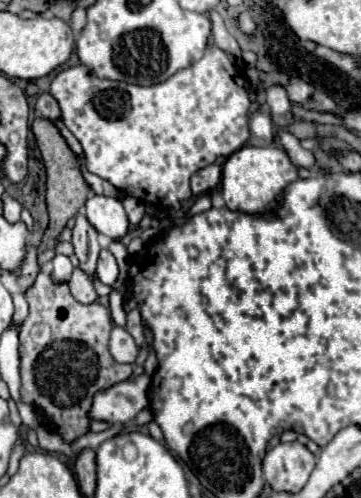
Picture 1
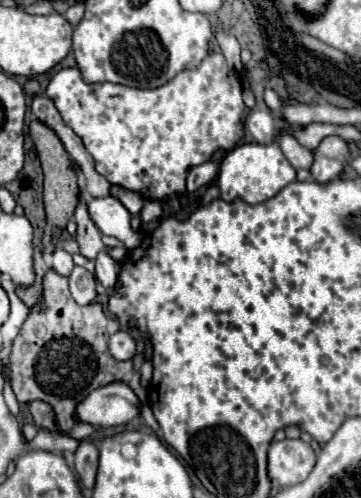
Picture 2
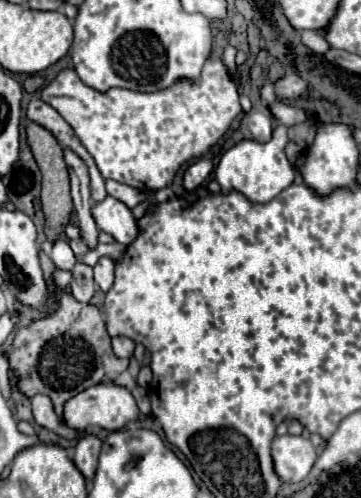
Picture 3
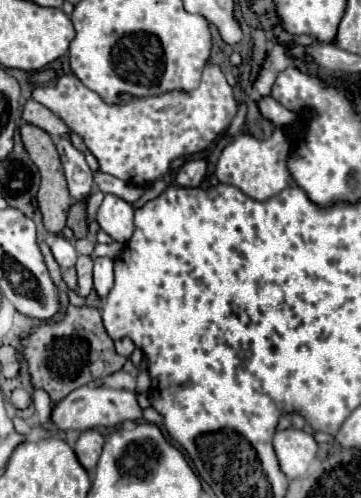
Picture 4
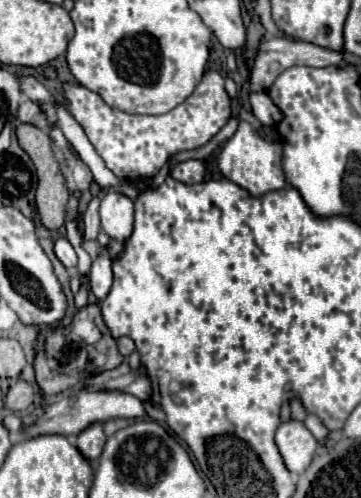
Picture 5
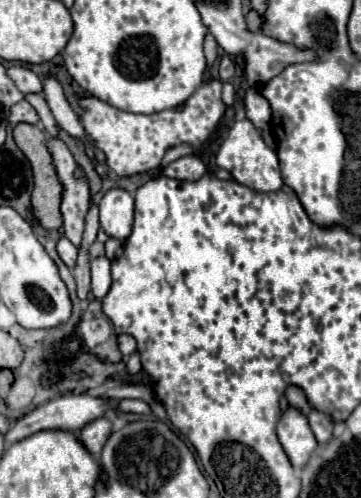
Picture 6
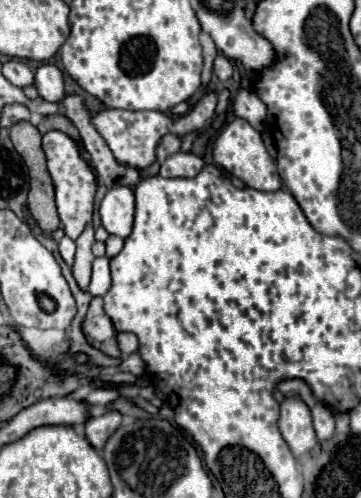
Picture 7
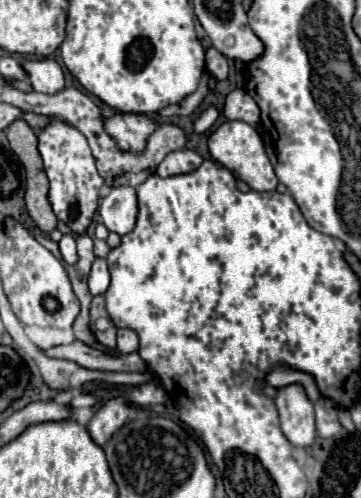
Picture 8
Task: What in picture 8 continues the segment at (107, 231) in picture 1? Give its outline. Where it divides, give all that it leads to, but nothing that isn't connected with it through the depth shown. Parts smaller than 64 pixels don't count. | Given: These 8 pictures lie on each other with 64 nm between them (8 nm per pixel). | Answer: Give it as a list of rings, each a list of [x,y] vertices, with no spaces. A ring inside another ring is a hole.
[[[118,186],[112,188],[108,196],[102,198],[98,208],[104,226],[110,232],[116,232],[120,236],[132,232],[136,224],[138,204],[136,204],[136,190],[130,186]]]

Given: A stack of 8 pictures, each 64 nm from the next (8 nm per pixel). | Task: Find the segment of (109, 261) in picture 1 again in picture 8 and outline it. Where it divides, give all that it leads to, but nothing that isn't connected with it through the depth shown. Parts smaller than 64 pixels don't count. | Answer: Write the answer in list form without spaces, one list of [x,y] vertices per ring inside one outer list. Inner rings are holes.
[[[96,258],[92,264],[92,272],[88,276],[88,288],[90,292],[96,294],[104,294],[110,286],[110,274],[108,274],[108,264],[104,258]]]

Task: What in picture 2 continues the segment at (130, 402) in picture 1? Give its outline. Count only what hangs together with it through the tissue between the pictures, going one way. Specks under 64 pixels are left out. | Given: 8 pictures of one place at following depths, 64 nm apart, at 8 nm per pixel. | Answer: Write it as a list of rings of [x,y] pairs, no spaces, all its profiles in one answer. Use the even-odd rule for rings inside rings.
[[[112,382],[78,404],[76,418],[94,426],[124,426],[140,414],[140,400],[136,392],[124,382]]]

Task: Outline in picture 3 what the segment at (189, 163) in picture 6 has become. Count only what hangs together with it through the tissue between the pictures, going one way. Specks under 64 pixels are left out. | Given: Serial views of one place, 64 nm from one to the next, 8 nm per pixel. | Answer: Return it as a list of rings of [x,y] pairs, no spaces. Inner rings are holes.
[[[202,158],[194,164],[190,164],[184,172],[184,188],[186,190],[196,190],[200,184],[204,184],[204,180],[208,180],[210,172],[212,172],[212,162],[208,158]]]

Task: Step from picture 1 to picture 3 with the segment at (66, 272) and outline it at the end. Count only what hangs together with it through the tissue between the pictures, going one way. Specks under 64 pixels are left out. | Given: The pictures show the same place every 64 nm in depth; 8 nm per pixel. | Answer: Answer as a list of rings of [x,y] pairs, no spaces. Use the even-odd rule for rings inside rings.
[[[56,240],[54,242],[52,252],[50,252],[50,258],[56,264],[56,268],[60,268],[60,270],[72,270],[74,264],[76,264],[74,254],[72,254],[68,242],[64,242],[64,240]]]

